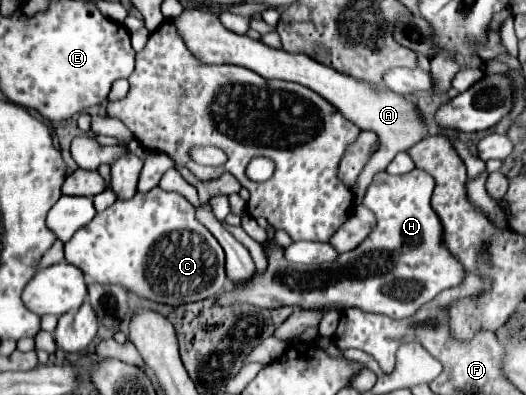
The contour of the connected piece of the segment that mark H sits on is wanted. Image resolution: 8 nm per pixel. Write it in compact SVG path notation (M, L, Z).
M419 168L401 176L393 176L385 170L377 172L363 198L363 206L375 212L377 226L367 242L359 244L353 252L341 254L341 264L291 266L283 256L285 250L277 246L275 240L265 240L265 272L257 270L239 286L225 288L215 304L229 306L239 302L269 310L279 306L335 306L339 310L357 306L391 318L409 318L419 306L447 288L459 286L465 278L465 268L447 250L443 242L443 224L429 204L433 186L433 176Z

